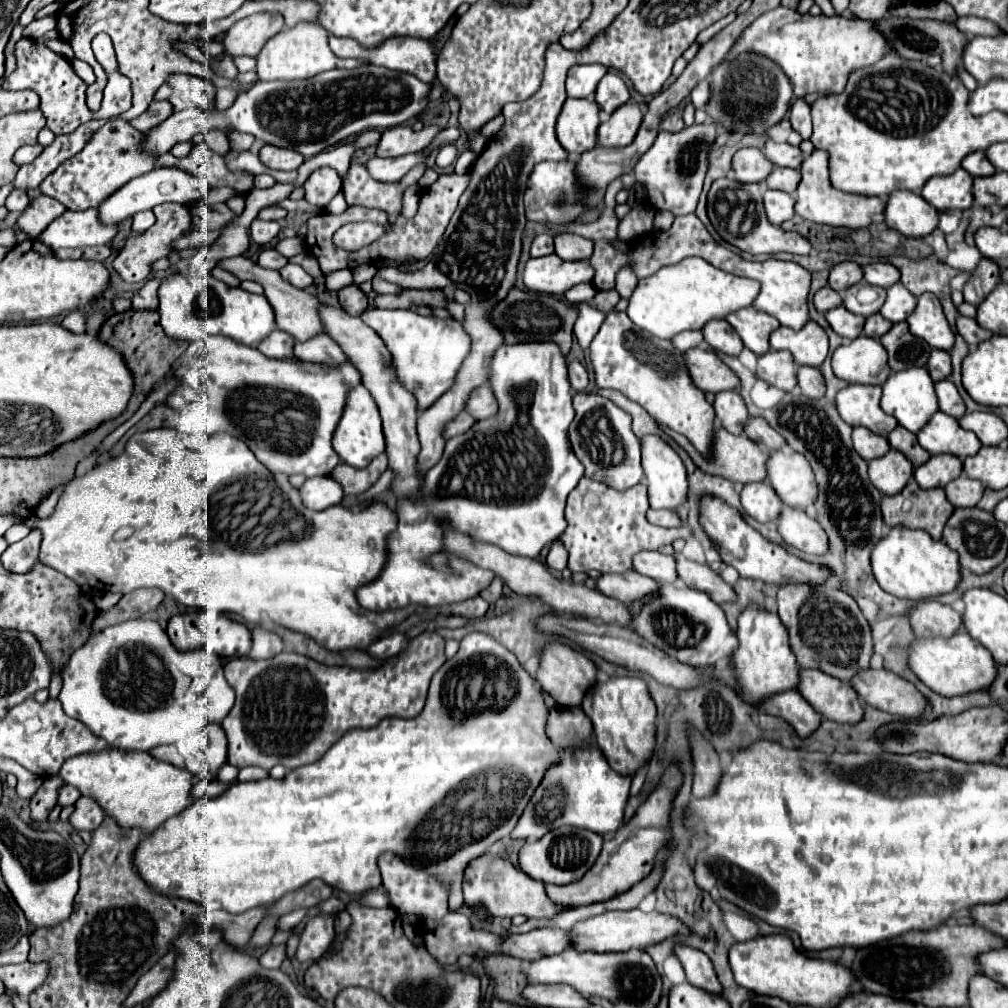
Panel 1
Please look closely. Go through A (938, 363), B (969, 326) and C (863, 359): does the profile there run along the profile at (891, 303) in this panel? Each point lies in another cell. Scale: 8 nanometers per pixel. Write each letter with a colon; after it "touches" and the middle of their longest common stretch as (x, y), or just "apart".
A: apart
B: apart
C: apart

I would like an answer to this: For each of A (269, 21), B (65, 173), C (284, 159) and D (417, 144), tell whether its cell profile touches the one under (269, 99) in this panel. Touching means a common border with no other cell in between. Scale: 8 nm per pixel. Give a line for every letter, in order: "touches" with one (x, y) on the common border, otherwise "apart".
A: apart
B: touches (142, 151)
C: touches (286, 148)
D: touches (394, 126)

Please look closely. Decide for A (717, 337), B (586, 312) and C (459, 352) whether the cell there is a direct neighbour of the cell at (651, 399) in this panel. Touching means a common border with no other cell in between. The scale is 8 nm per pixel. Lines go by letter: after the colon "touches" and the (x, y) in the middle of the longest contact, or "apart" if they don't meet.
A: apart
B: touches (597, 331)
C: apart

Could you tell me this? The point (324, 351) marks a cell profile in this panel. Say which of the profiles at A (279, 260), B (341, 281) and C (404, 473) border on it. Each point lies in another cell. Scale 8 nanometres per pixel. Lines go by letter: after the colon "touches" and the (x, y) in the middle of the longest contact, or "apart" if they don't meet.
A: apart
B: apart
C: touches (337, 344)

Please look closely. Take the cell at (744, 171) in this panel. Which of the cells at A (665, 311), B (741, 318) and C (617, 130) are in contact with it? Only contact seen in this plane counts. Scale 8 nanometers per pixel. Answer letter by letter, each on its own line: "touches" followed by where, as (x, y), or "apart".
A: apart
B: apart
C: apart

